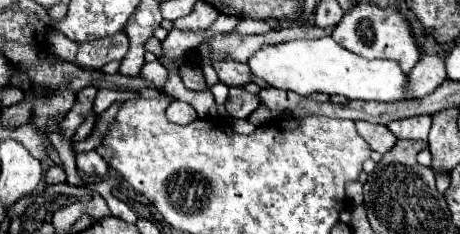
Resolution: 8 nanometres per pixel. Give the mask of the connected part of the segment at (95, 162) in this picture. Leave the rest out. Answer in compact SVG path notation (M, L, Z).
M84 152L76 156L76 166L80 172L84 174L96 174L96 176L104 176L108 172L108 164L104 162L104 158L98 152Z

